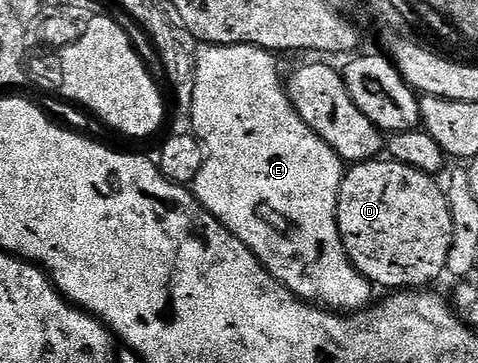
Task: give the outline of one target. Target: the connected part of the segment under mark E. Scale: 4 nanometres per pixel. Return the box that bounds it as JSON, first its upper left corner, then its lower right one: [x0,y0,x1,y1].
[193,45,372,312]

